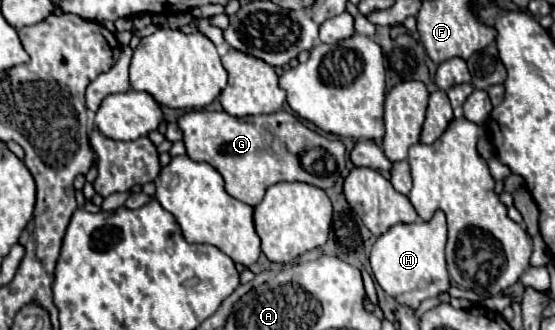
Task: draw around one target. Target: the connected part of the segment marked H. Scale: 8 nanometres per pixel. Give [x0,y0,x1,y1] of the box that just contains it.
[370,211,476,309]

